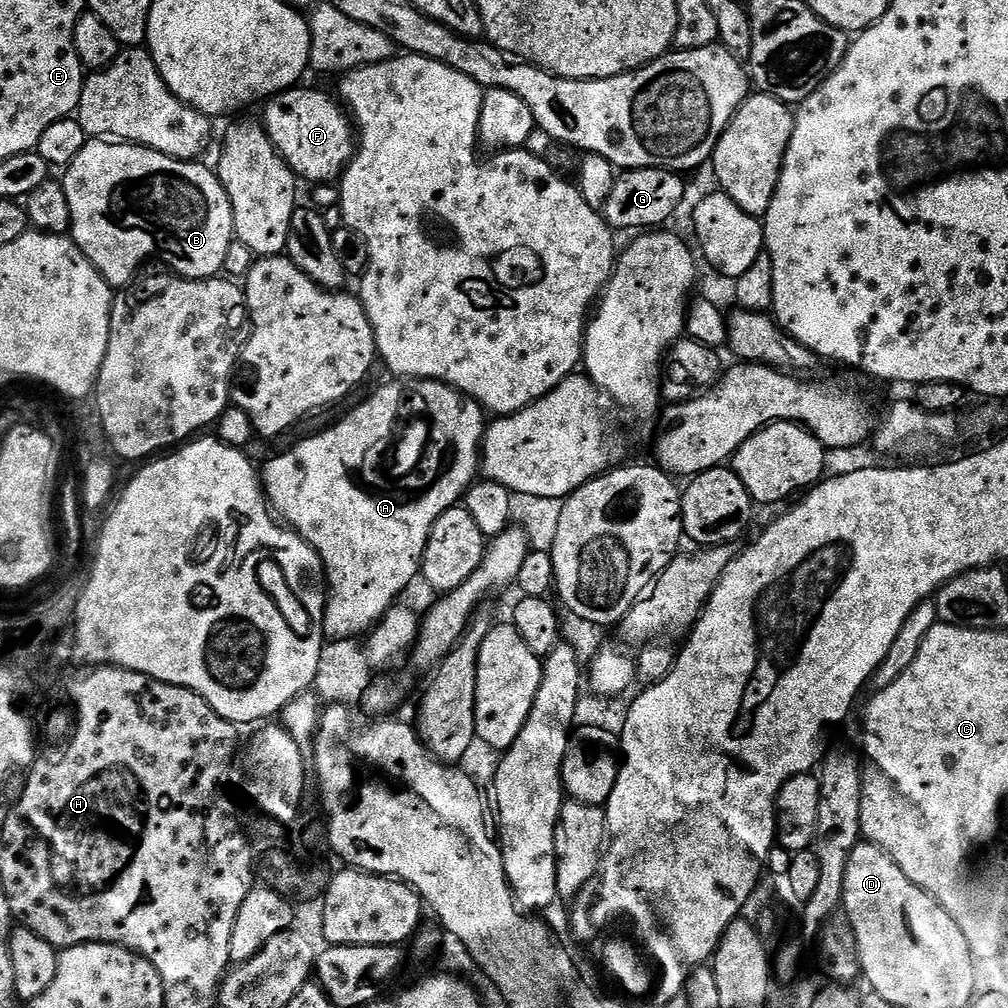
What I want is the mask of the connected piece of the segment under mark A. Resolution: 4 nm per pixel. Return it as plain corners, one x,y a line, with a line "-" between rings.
405,379
403,382
392,383
396,384
382,385
369,400
362,401
345,420
330,425
325,432
294,445
289,452
284,452
263,465
268,471
268,489
277,506
279,519
283,520
307,547
313,548
324,563
326,584
330,589
324,606
324,635
329,641
350,640
360,638
360,635
363,637
383,620
384,615
401,599
410,580
421,575
420,564
424,561
426,542
430,538
434,522
438,522
438,518
442,518
442,514
446,514
448,508
457,507
463,501
465,492
472,487
482,468
486,412
477,400
458,391
457,388
451,388
441,380

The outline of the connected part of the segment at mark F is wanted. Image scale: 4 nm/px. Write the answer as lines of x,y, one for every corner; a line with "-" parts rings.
295,86
267,101
262,123
280,157
297,177
313,182
336,182
352,161
358,147
354,124
349,113
335,95
311,92
305,86

